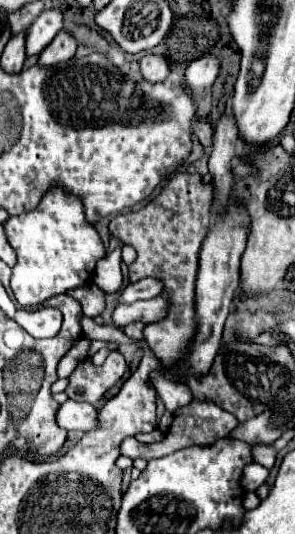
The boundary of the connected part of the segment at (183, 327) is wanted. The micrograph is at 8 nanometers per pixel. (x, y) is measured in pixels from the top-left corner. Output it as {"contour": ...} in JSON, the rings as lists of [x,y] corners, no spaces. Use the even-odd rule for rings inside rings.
{"contour":[[[177,173],[145,207],[141,207],[139,211],[121,213],[109,223],[111,235],[117,235],[125,245],[131,245],[137,251],[137,259],[129,265],[129,283],[143,277],[153,277],[165,285],[165,295],[171,307],[161,321],[149,323],[143,329],[147,345],[165,363],[165,367],[173,365],[185,343],[189,343],[195,333],[193,273],[197,275],[199,249],[205,233],[209,233],[211,205],[213,189],[211,185],[201,183],[201,175]]]}

